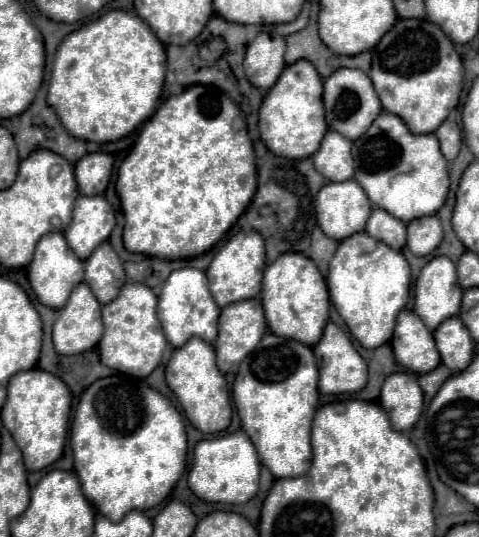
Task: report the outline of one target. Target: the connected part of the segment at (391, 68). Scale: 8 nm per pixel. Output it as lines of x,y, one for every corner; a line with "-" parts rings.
399,19
373,47
369,77
385,111
399,115
413,135
433,133
457,107
463,63
453,41
427,19

